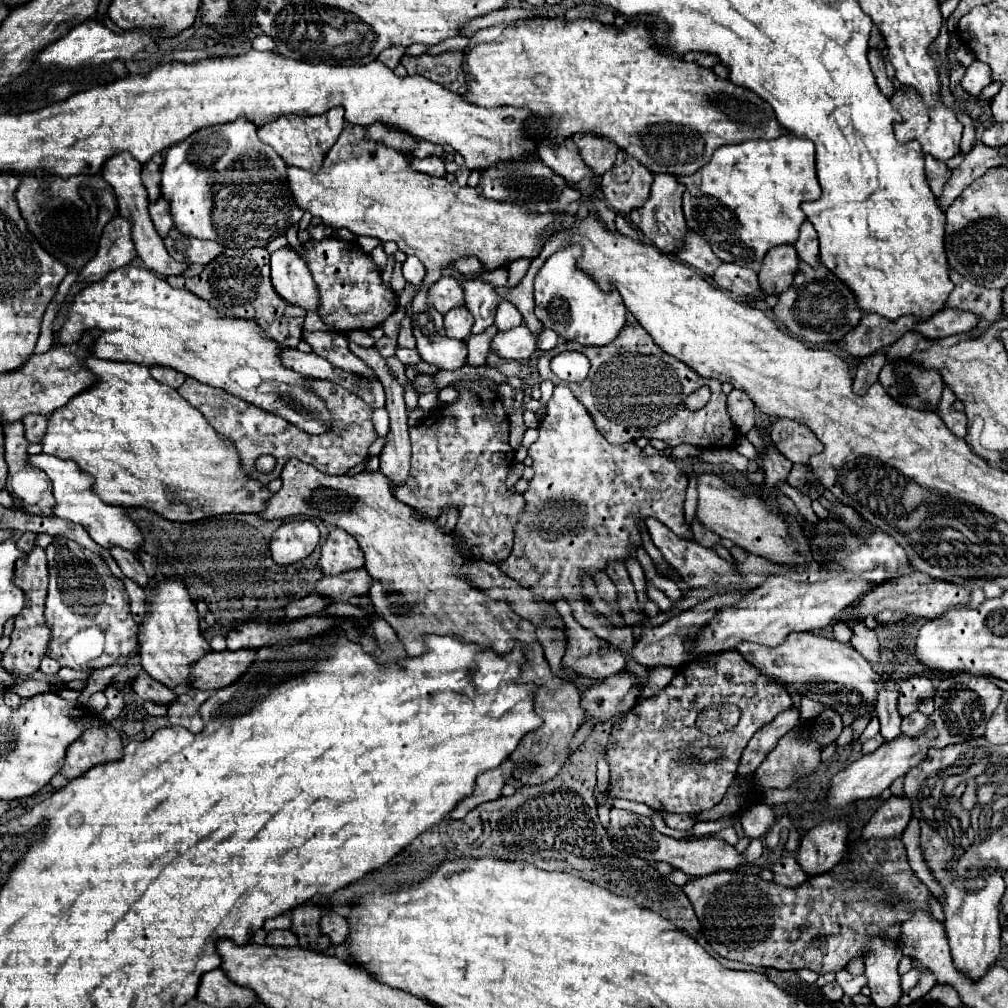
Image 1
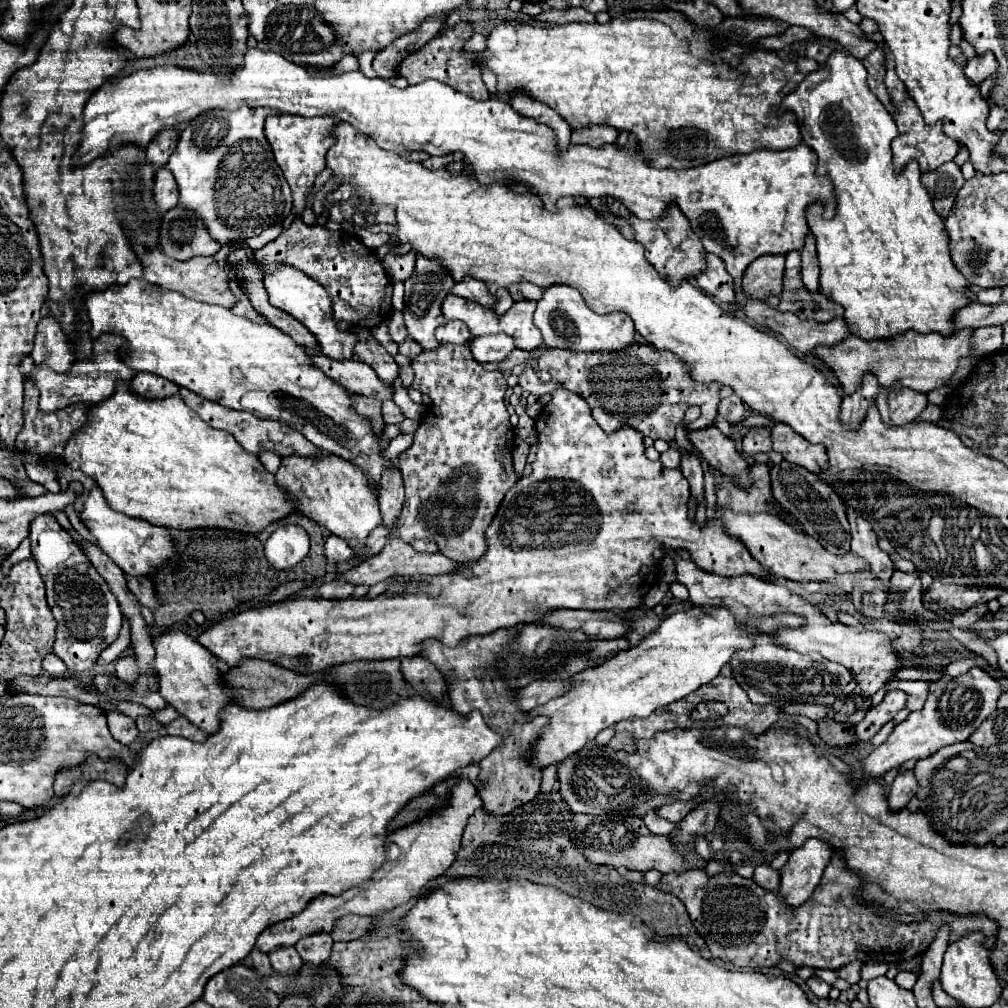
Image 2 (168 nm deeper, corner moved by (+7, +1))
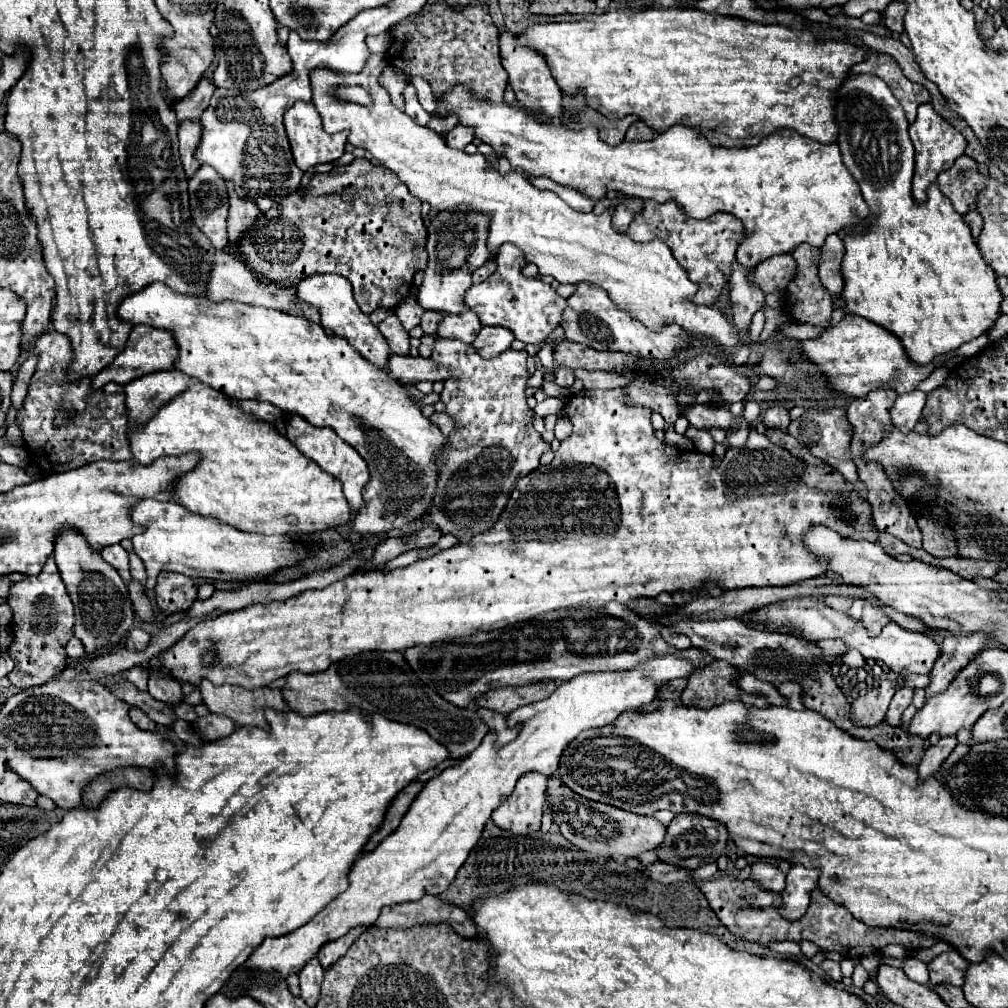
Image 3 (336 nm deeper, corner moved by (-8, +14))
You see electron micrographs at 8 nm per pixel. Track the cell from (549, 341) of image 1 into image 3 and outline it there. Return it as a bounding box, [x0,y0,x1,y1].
[465,245,565,343]

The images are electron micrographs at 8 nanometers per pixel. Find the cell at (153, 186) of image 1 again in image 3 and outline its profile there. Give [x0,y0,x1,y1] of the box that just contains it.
[173,77,217,123]

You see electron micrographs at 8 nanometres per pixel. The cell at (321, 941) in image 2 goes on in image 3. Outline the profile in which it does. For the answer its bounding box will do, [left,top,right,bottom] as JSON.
[317,927,365,969]

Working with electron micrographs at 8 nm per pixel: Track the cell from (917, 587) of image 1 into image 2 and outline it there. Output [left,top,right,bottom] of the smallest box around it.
[926,580,1002,610]

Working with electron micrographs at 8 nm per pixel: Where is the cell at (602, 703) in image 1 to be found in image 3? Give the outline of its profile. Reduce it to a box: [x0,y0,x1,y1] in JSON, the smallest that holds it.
[243,649,709,977]

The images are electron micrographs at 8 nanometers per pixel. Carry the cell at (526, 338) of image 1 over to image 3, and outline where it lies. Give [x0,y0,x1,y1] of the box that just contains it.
[473,325,515,359]

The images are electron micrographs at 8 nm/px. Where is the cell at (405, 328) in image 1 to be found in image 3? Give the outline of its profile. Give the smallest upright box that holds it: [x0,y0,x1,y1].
[395,297,423,331]

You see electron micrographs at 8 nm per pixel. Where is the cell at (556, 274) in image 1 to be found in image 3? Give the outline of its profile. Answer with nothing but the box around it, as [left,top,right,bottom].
[561,281,689,359]

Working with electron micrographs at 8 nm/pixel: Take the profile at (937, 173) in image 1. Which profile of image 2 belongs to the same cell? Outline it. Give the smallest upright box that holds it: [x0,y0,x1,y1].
[922,162,964,218]

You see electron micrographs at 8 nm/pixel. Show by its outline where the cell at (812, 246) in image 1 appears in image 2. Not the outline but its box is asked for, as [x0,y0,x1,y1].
[800,234,820,290]

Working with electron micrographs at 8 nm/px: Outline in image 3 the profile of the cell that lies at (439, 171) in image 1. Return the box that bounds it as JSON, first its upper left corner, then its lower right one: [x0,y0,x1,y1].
[445,125,475,149]

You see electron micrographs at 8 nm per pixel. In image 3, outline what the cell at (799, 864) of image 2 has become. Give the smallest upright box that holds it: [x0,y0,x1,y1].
[783,865,819,921]

